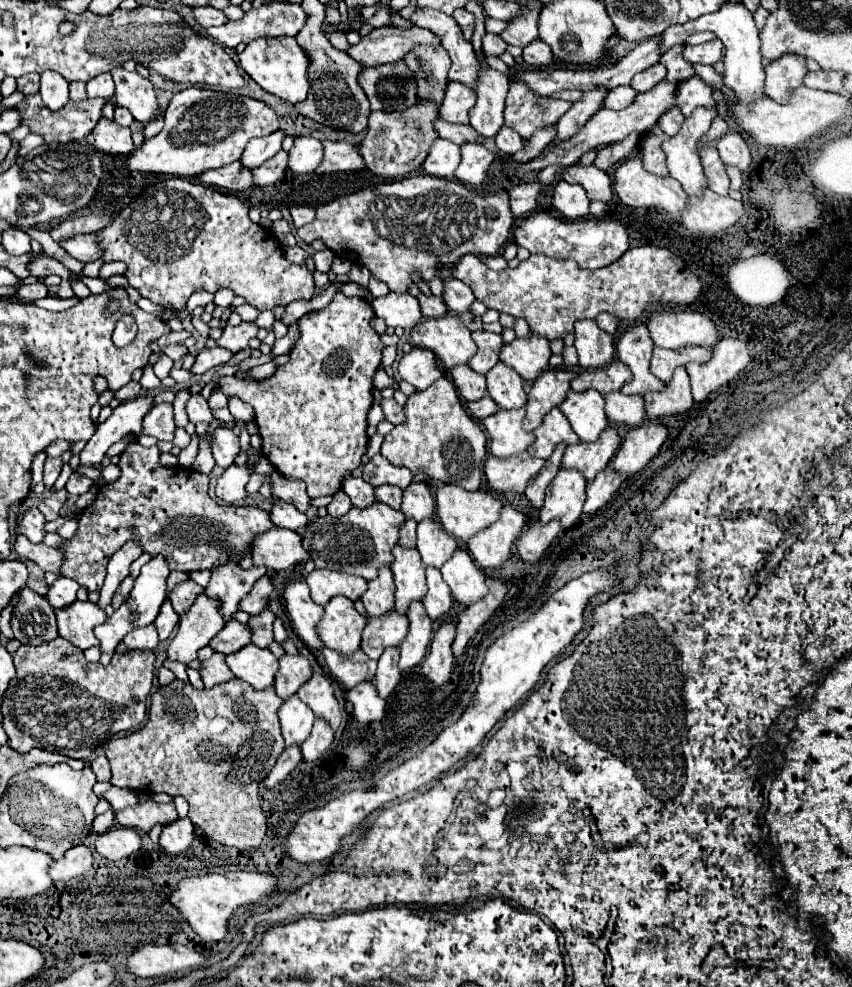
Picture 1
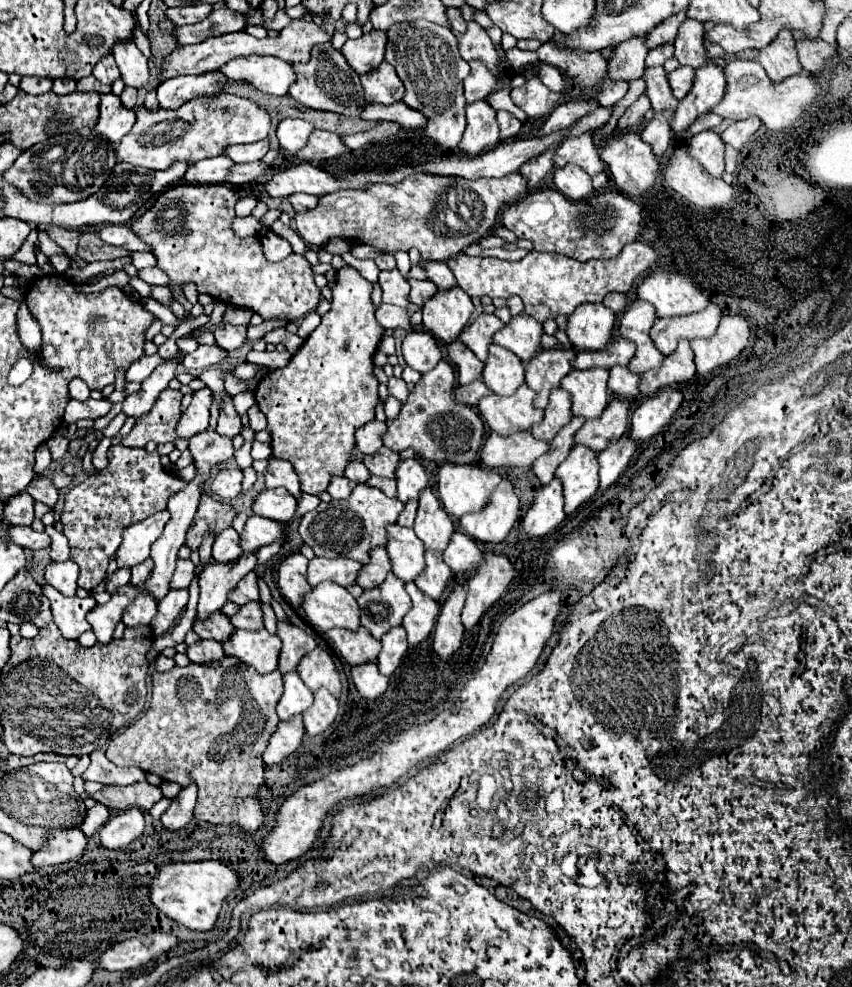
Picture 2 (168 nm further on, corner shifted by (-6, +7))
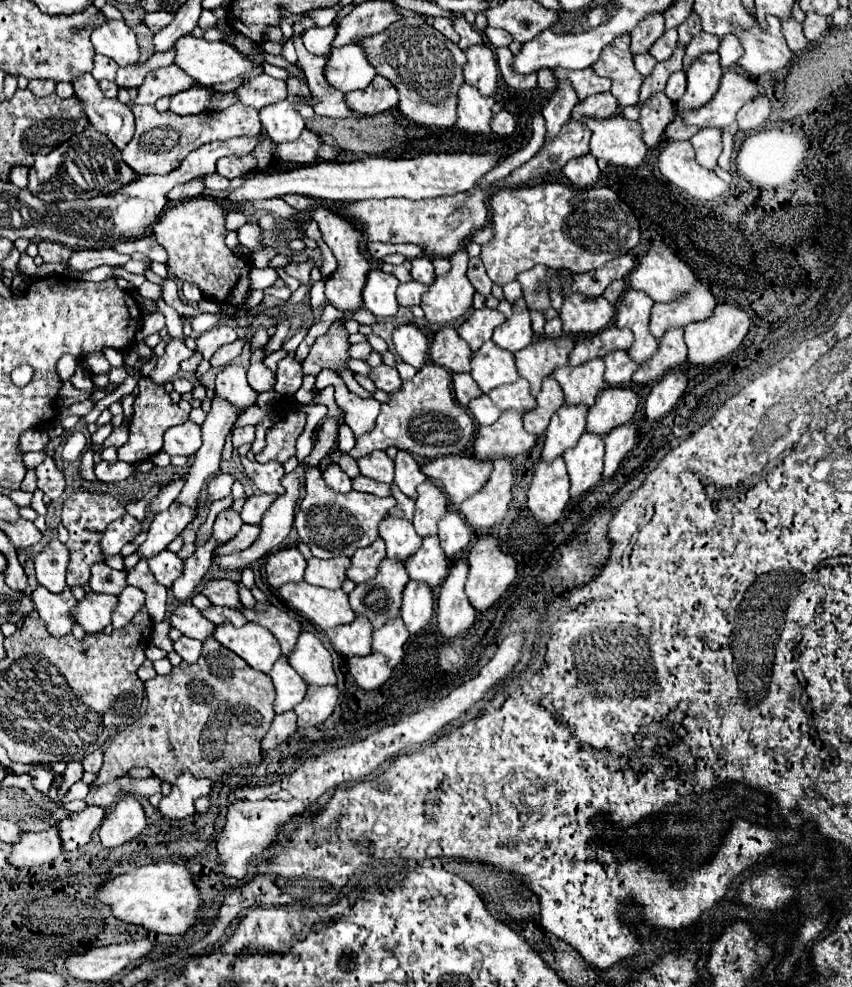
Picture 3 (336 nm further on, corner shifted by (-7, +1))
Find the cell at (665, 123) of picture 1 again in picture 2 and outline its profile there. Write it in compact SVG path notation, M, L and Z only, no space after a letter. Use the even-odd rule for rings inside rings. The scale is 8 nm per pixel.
M646 66L642 78L646 80L646 90L654 110L674 110L678 106L678 100L672 96L670 84L662 66L654 66L654 68Z

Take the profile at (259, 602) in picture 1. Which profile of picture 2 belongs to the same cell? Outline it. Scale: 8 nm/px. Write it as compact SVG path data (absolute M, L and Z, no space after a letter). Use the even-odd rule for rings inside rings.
M254 572L246 574L246 578L242 578L242 580L238 582L238 588L234 588L234 590L230 592L230 602L242 606L242 604L246 604L246 602L250 602L250 600L260 600L258 586L256 586L256 578L258 578L258 576L256 576Z

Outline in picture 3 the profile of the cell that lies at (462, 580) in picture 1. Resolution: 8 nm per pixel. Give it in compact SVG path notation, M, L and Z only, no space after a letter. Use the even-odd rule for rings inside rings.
M449 510L447 516L443 516L439 522L439 538L447 558L455 558L467 550L471 542L471 528L467 528L467 522L459 516L459 512Z

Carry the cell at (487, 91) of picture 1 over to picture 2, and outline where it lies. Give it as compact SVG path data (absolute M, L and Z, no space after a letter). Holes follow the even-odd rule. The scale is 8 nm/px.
M468 22L468 30L458 38L458 48L464 60L484 60L486 66L490 70L494 70L494 74L498 76L498 54L496 48L490 40L490 36L486 34L486 30L476 24L476 22Z

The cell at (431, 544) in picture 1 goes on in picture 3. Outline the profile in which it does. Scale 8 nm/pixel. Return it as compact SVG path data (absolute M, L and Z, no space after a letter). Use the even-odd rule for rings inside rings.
M425 482L423 486L419 486L417 492L419 492L419 498L415 504L415 518L413 518L415 532L421 538L437 536L437 524L449 512L447 496L431 482Z

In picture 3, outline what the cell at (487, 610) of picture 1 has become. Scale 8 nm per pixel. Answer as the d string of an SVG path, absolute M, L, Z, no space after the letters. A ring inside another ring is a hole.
M481 536L469 552L469 576L465 584L465 594L475 612L485 612L487 608L491 608L501 598L501 594L513 584L515 576L517 576L517 562L513 560L513 556L503 554L495 538Z

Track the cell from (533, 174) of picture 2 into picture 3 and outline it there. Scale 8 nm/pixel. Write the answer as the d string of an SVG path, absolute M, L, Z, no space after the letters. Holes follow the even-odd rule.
M557 84L557 92L553 94L553 98L543 106L543 118L545 118L545 142L551 142L559 136L561 126L569 120L573 106L579 102L579 98L575 96L573 88L569 84Z

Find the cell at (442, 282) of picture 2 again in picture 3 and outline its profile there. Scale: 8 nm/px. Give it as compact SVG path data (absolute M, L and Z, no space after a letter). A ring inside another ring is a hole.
M427 256L415 258L413 262L409 262L409 268L411 268L413 280L417 280L417 282L421 282L425 286L431 286L433 280L437 278L435 276L435 268L433 268L433 262Z

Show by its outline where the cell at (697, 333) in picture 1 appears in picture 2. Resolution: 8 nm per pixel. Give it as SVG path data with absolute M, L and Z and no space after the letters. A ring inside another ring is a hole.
M656 268L636 288L638 298L654 304L660 318L684 316L704 310L708 298L680 270Z

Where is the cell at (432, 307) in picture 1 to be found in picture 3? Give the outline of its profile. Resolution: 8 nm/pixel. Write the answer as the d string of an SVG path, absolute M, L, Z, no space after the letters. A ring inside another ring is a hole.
M419 282L401 284L401 286L399 286L399 292L397 292L399 306L405 306L405 308L419 306L423 292L427 292L427 286L425 286L425 284L419 284Z

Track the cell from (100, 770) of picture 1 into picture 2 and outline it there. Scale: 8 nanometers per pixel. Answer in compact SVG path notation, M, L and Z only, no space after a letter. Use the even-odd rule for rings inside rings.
M94 750L90 754L90 766L82 774L84 780L94 780L100 784L118 784L127 786L144 780L144 770L140 768L120 768L114 766L106 756L104 750Z

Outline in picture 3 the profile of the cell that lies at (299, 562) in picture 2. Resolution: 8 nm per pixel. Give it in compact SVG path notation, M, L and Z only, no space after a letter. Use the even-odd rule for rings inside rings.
M295 546L279 550L267 558L267 564L265 564L267 582L273 588L279 588L287 582L301 582L305 566L307 562Z

